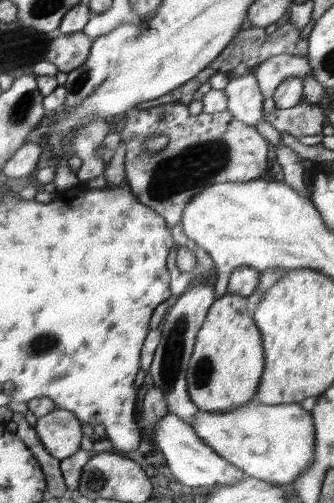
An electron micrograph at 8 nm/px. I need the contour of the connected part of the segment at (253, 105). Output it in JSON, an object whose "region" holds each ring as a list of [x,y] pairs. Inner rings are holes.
{"region":[[[230,73],[229,83],[224,87],[227,94],[227,111],[239,121],[256,125],[263,121],[263,100],[258,81],[252,73],[234,76]]]}

